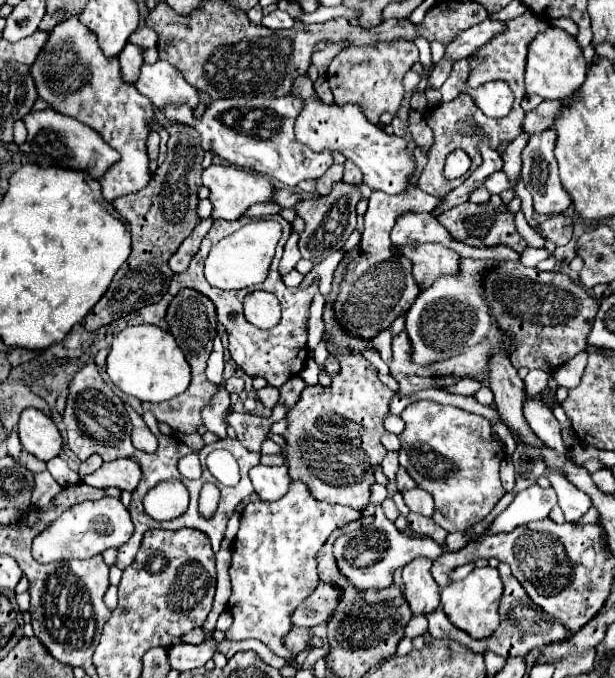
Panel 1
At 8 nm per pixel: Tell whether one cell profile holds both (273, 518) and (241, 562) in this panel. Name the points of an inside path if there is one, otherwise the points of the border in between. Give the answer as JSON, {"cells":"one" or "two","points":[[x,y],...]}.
{"cells":"one","points":[[255,564]]}

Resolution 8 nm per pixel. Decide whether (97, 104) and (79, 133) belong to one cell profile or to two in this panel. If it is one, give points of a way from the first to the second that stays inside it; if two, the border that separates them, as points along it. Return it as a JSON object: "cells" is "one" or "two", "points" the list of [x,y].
{"cells":"two","points":[[50,108],[55,109],[62,115],[73,117],[85,123],[94,131],[97,131],[112,149],[116,150]]}

